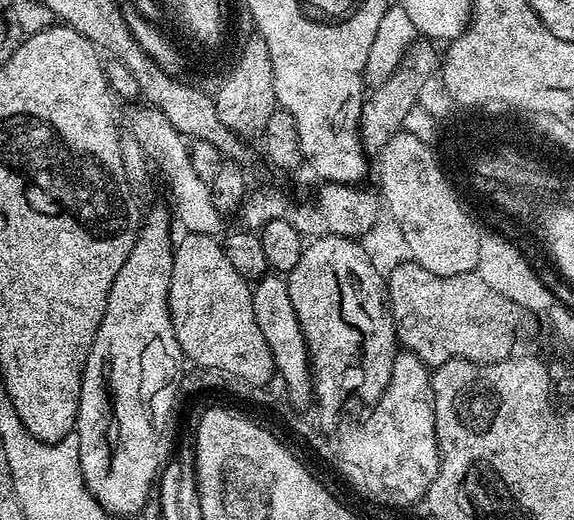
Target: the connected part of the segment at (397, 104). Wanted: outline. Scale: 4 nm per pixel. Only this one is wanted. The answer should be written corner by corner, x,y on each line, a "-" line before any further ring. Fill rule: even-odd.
417,39
415,44
408,47
408,52
394,70
394,74
390,74
390,78
380,81
365,95
360,115
360,141
369,157
379,157
382,146
386,146
386,142
390,142
390,138
395,132
403,129
406,114
410,114
408,96
415,93
417,88
421,88
421,83
425,81
425,77
429,73
437,74
438,52
436,56
436,48
437,45
427,39

